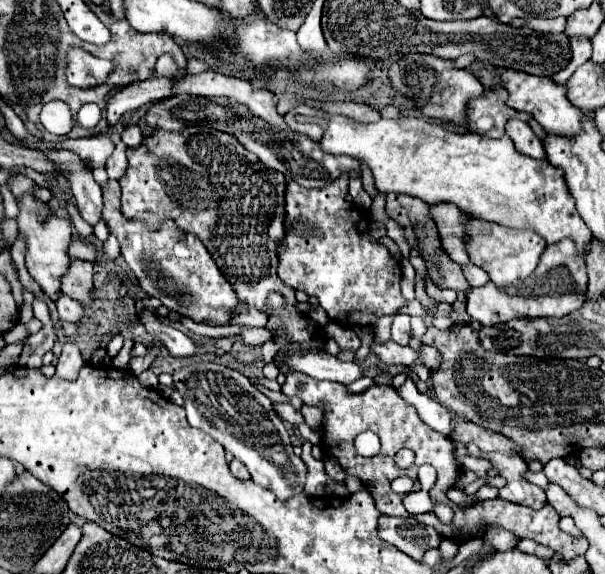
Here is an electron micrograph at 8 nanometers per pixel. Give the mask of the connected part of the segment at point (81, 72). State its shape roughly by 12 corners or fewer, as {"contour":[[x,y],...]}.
{"contour":[[68,48],[66,82],[94,88],[108,80],[116,62],[82,48]]}

